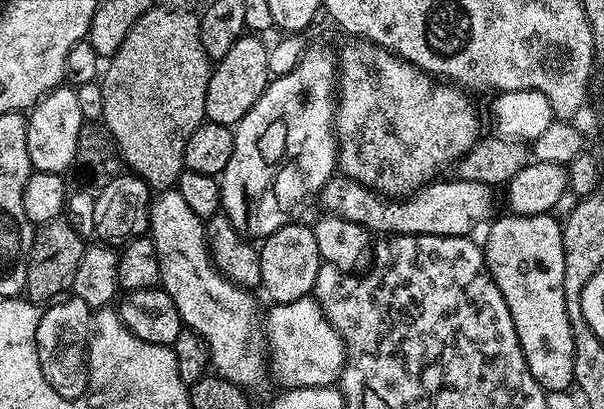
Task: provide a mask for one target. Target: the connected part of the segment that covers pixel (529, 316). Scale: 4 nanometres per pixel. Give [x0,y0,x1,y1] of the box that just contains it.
[485,213,575,393]

